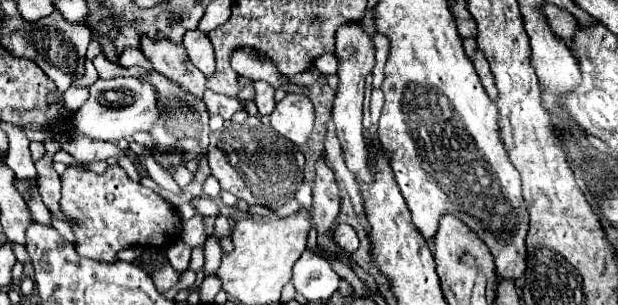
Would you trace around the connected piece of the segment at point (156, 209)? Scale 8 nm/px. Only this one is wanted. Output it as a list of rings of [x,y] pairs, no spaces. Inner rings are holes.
[[[69,166],[63,174],[61,174],[61,182],[63,182],[63,198],[61,198],[61,210],[65,210],[65,214],[69,214],[69,218],[73,218],[77,222],[77,226],[71,226],[75,236],[77,236],[77,252],[81,256],[99,260],[99,262],[115,262],[117,252],[123,248],[131,248],[131,246],[147,246],[151,244],[161,244],[163,248],[169,248],[171,242],[175,242],[183,230],[181,224],[181,216],[179,212],[165,200],[161,198],[157,192],[145,188],[139,182],[133,182],[125,170],[121,166],[109,166],[105,174],[95,174],[89,170],[81,170],[81,168],[73,168]]]

